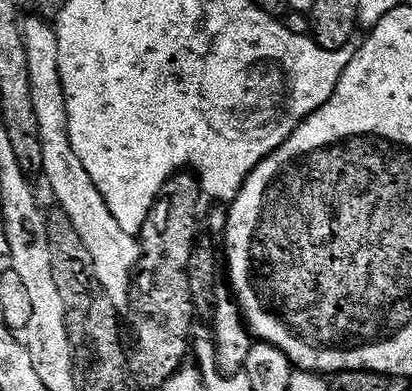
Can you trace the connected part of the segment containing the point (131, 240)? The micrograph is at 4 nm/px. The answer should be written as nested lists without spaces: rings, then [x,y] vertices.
[[[32,16],[24,18],[23,34],[32,102],[35,103],[36,122],[39,123],[39,138],[43,149],[43,180],[49,184],[49,189],[57,200],[56,204],[67,215],[67,219],[71,219],[75,231],[79,231],[79,239],[83,239],[83,247],[87,247],[87,252],[91,254],[91,263],[103,291],[107,291],[111,303],[121,311],[129,304],[129,287],[137,271],[141,246],[137,237],[127,235],[127,231],[119,227],[115,215],[111,215],[111,207],[107,207],[103,195],[99,195],[95,183],[91,183],[87,167],[83,167],[79,155],[75,155],[75,147],[71,147],[69,112],[61,82],[61,38],[58,30],[49,26],[52,24],[48,20]]]

